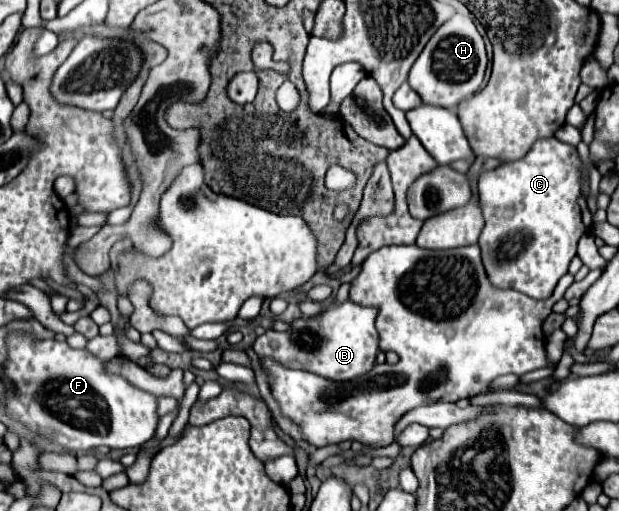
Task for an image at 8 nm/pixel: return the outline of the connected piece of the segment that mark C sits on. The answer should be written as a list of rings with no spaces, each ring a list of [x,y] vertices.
[[[544,138],[536,142],[524,158],[506,162],[496,170],[482,172],[478,188],[480,208],[486,224],[478,244],[482,248],[484,268],[488,270],[488,278],[492,278],[494,286],[514,288],[536,300],[544,300],[552,294],[558,280],[568,272],[570,260],[576,256],[580,236],[590,230],[590,222],[586,218],[586,200],[580,192],[582,170],[588,172],[588,166],[580,162],[574,146],[556,138]]]

